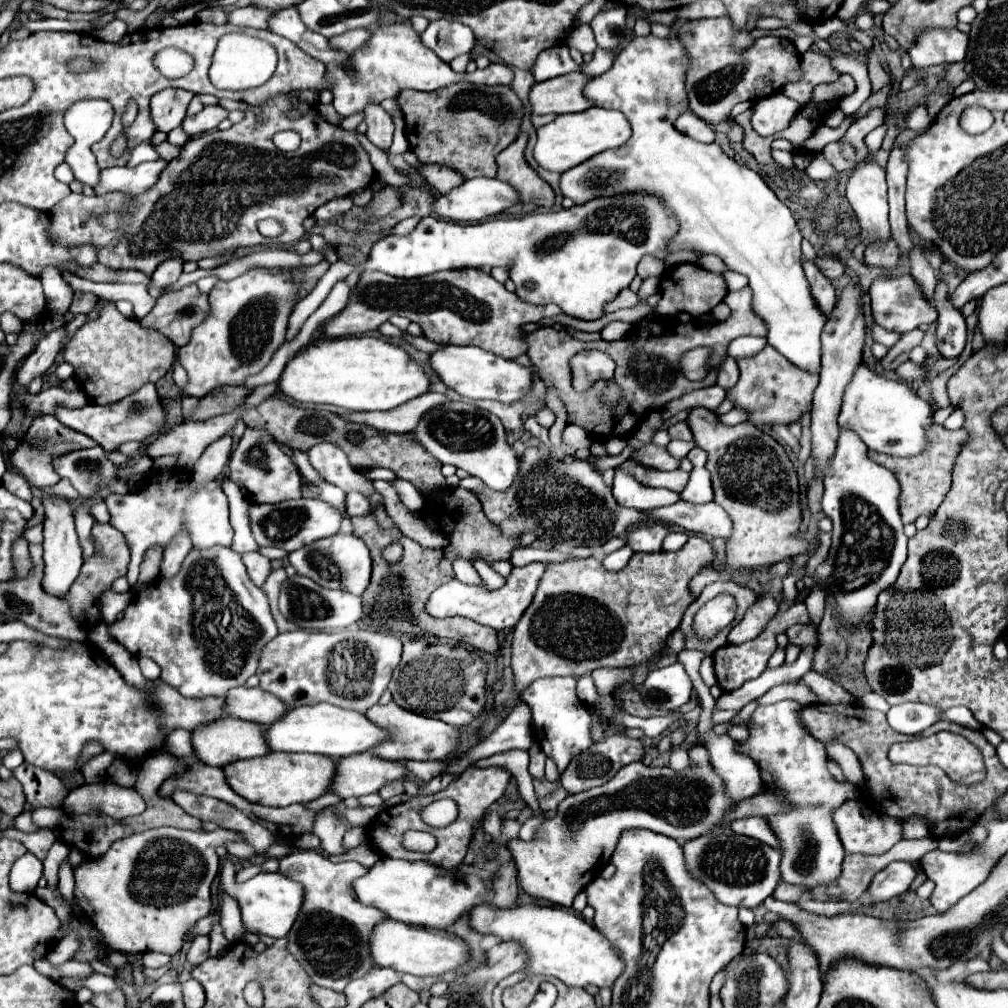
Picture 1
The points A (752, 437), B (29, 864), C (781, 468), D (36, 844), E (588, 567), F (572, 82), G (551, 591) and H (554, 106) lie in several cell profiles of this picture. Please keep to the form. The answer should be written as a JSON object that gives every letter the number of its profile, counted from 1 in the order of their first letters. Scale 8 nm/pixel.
{"A":1,"B":2,"C":1,"D":3,"E":4,"F":5,"G":4,"H":5}

